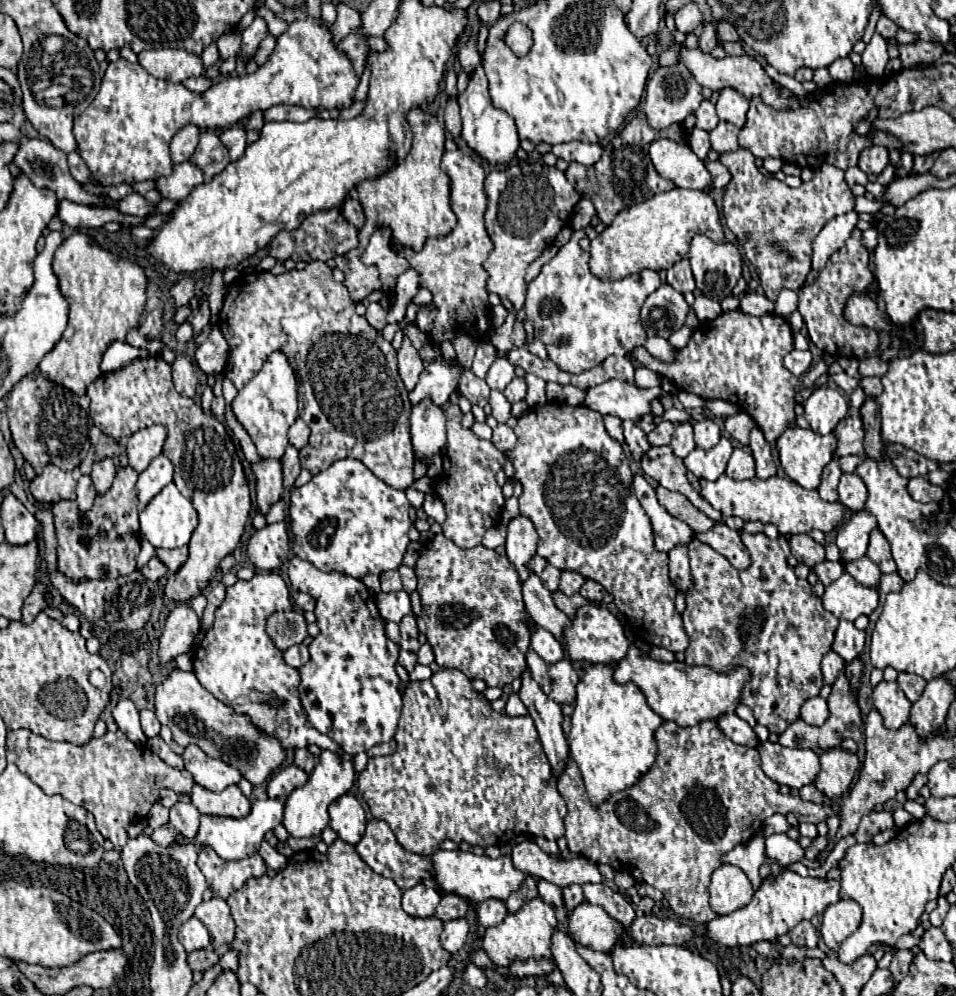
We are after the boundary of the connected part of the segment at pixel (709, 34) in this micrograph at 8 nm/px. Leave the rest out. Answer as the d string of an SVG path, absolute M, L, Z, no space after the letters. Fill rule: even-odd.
M705 23L703 25L703 33L699 37L699 49L703 53L709 53L715 47L717 47L717 27L711 25L711 23Z

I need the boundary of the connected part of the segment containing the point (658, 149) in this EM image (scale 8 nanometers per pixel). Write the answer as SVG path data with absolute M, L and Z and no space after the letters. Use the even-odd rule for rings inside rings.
M655 139L649 147L649 157L657 173L671 179L681 189L707 189L711 183L711 175L703 161L683 143Z

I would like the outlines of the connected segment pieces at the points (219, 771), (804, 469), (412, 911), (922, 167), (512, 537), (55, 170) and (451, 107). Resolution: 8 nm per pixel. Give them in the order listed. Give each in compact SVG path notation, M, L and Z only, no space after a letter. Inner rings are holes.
M189 745L185 749L183 759L185 759L185 769L191 771L193 775L193 781L209 791L221 793L229 785L237 785L241 781L239 771L235 771L231 765L223 761L203 755L203 751L199 751L199 747L195 745Z
M791 427L777 439L783 471L803 489L817 489L827 459L833 459L835 435L817 435L811 429Z
M425 883L403 891L403 911L411 917L433 917L439 901L441 895Z
M937 151L931 153L931 155L925 155L925 157L917 157L917 159L913 161L913 171L911 171L911 175L915 175L915 173L927 173L927 171L931 169L931 165L935 163L937 157L939 157Z
M521 515L511 519L511 523L507 527L505 549L507 549L507 559L513 565L513 569L517 571L521 583L525 583L533 575L533 571L527 565L535 557L537 543L539 543L539 537L529 519L523 519Z
M27 139L25 143L19 145L19 151L15 153L13 157L13 163L19 167L19 171L23 175L27 175L31 179L31 183L39 189L51 189L57 199L69 199L69 201L75 201L75 203L83 203L83 205L97 205L97 207L103 207L103 201L101 197L97 195L89 195L81 183L77 183L75 179L71 179L71 173L69 173L69 167L67 167L67 155L53 147L49 141L45 139Z
M451 99L445 107L445 129L453 137L461 135L461 115L459 115L459 105L457 105L455 99Z

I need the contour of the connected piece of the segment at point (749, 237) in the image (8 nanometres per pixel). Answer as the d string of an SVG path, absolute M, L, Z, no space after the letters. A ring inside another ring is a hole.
M747 149L723 153L719 161L731 173L731 181L723 197L723 213L727 227L735 233L747 259L759 273L767 299L775 301L781 289L799 291L811 269L811 243L817 237L817 233L833 217L854 209L855 197L849 185L845 183L845 171L835 165L823 165L815 173L823 175L823 179L819 179L815 187L811 181L803 183L799 189L791 189L775 177L765 179L765 175L759 173L755 165L753 153ZM775 237L781 241L771 241Z

